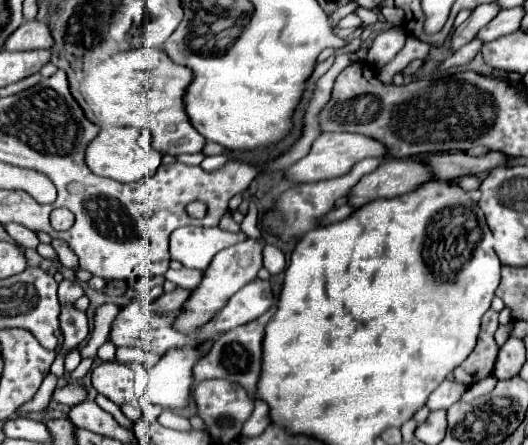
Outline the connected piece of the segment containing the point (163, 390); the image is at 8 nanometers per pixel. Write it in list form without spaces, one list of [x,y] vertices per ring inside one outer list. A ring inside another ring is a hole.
[[[198,347],[172,349],[150,371],[150,385],[144,399],[164,409],[180,409],[188,403],[194,387],[192,365],[198,361]]]

